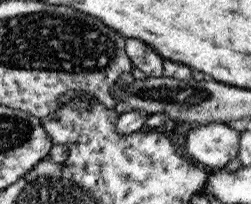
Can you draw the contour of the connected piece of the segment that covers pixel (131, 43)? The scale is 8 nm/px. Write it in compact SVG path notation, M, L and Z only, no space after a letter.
M124 39L124 52L133 68L147 77L159 78L163 73L163 60L142 40Z

